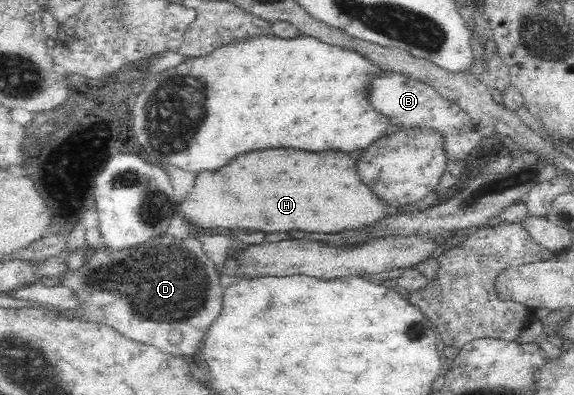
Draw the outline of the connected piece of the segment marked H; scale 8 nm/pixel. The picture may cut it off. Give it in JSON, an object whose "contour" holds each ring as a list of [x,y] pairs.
{"contour":[[[258,149],[230,159],[218,171],[200,171],[192,189],[179,199],[179,212],[184,219],[196,223],[203,229],[262,229],[264,233],[274,231],[318,231],[318,233],[340,233],[348,225],[360,227],[374,223],[387,211],[386,203],[372,197],[366,185],[360,185],[352,173],[354,161],[346,153],[304,153],[296,149]]]}

